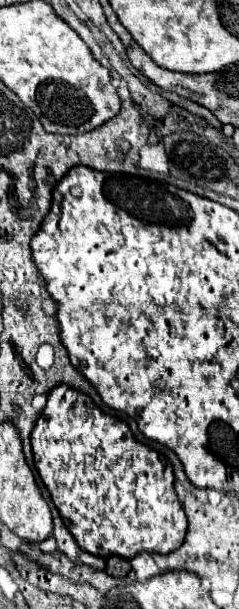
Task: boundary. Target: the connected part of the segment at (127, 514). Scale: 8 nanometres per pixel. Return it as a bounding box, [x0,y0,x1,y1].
[32,385,188,559]

